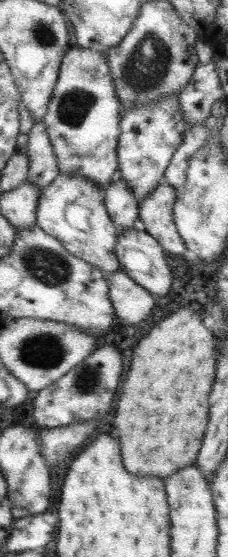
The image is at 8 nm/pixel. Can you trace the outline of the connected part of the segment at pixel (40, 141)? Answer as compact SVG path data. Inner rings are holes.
M43 120L35 122L28 134L27 158L29 161L28 183L42 189L60 174L57 159Z

